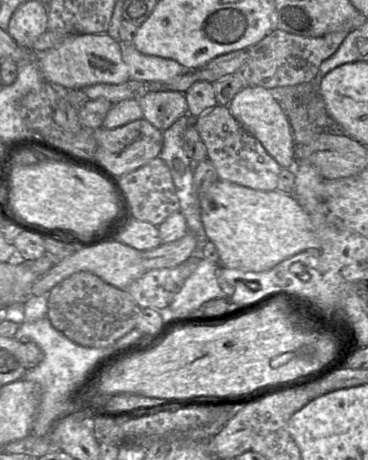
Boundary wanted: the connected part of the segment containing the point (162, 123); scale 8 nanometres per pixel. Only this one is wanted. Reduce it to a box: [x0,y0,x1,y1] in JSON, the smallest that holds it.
[137,91,188,131]

